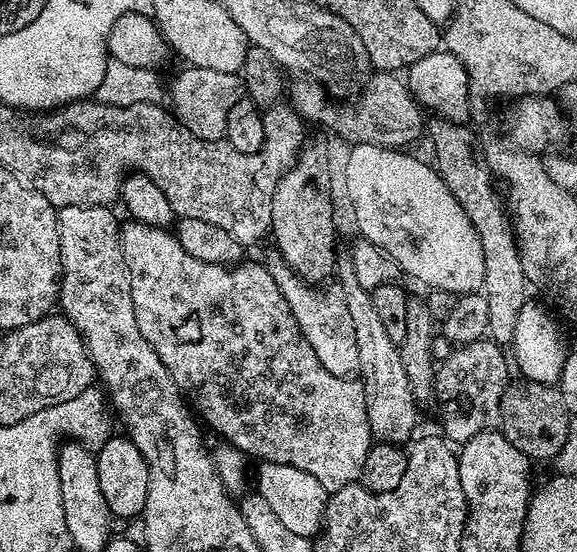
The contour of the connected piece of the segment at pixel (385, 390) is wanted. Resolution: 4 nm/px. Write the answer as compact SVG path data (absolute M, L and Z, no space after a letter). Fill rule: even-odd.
M347 256L338 257L335 278L343 288L343 296L351 312L351 324L355 328L355 344L359 344L359 372L365 391L367 420L374 439L394 444L408 443L414 437L413 429L417 426L419 404L413 399L411 384L407 380L407 368L401 359L400 345L387 336L372 293L365 290L363 284L359 284L355 268L351 268L351 260Z

